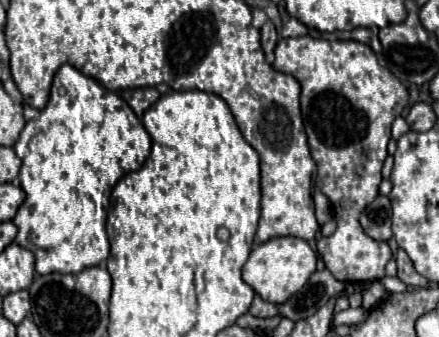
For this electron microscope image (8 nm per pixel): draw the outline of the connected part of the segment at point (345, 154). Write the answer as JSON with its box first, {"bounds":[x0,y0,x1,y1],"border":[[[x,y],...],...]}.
{"bounds":[275,36,409,282],"border":[[[313,36],[301,38],[281,38],[275,48],[275,70],[295,76],[301,84],[301,112],[305,122],[305,132],[309,138],[311,156],[317,162],[317,182],[315,186],[331,200],[333,214],[337,220],[337,230],[317,242],[317,250],[325,260],[325,268],[339,282],[373,282],[385,276],[385,264],[391,260],[391,248],[387,242],[377,242],[365,234],[359,224],[361,212],[377,198],[381,184],[381,168],[387,156],[387,142],[391,140],[391,124],[401,116],[409,102],[405,86],[377,62],[375,52],[355,40],[323,40]]]}

